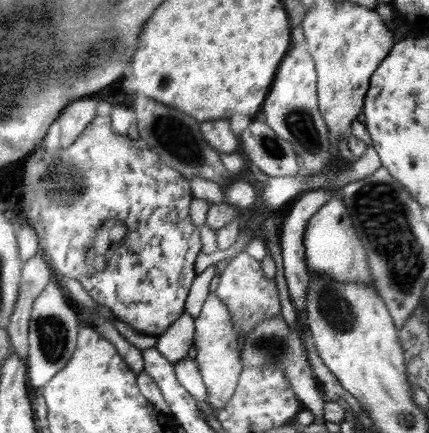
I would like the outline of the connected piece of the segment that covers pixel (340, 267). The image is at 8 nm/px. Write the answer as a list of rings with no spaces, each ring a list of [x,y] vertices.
[[[331,198],[316,214],[310,217],[304,233],[307,271],[342,283],[364,283],[373,286],[372,276],[366,264],[367,254],[359,241],[353,219],[342,200]]]

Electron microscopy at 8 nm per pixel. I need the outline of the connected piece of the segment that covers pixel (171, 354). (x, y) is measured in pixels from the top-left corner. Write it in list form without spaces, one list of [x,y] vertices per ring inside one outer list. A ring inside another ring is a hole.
[[[182,313],[162,335],[157,336],[155,348],[168,362],[174,364],[188,355],[195,338],[195,318]]]

